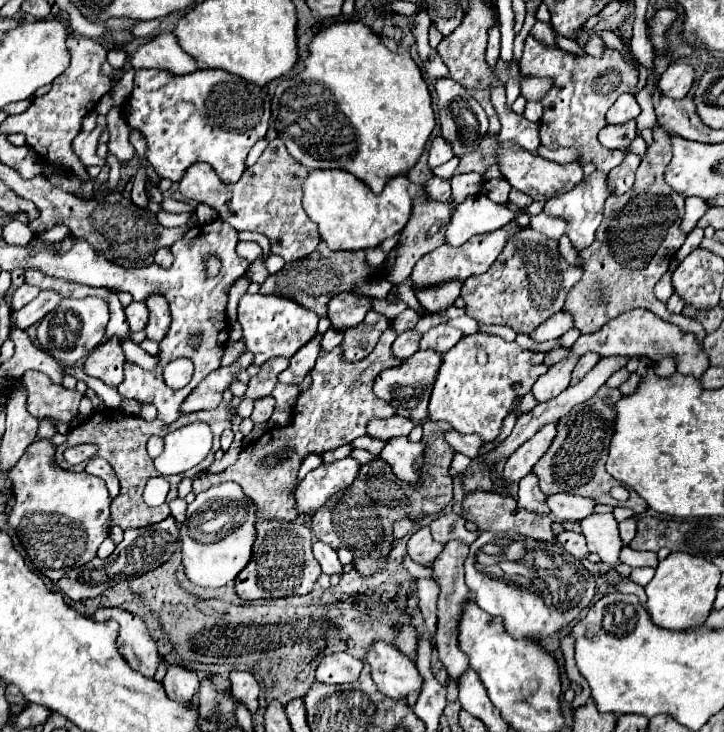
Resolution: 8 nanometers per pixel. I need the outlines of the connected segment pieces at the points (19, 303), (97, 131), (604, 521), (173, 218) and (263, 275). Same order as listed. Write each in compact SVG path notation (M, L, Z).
M22 284L22 286L16 288L16 292L12 294L12 310L20 310L20 308L26 306L28 302L32 302L38 294L40 294L40 290L36 290L36 286Z
M98 116L96 118L96 128L92 132L80 132L72 144L76 156L84 162L84 166L92 166L92 164L98 164L98 166L106 166L108 162L104 158L100 158L96 154L96 148L98 148L98 140L100 140L100 134L106 130L106 116Z
M590 514L580 522L580 528L588 540L590 552L596 552L606 564L618 564L622 540L618 536L618 522L612 514Z
M166 210L158 212L158 222L162 226L166 226L166 228L170 228L170 226L182 226L182 224L188 222L188 218L190 218L190 214L172 214L172 212L166 212Z
M261 257L250 264L243 276L246 276L251 282L262 284L269 275L270 274L264 265L264 259Z

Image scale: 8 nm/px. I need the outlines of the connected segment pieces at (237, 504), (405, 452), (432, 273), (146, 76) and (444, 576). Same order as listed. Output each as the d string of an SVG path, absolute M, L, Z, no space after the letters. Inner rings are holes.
M224 482L198 494L196 500L188 504L186 520L180 526L182 562L188 580L206 588L220 588L232 582L252 558L252 544L256 540L254 524L256 506L236 482Z
M400 436L400 438L390 438L386 448L382 450L380 458L386 460L392 466L392 472L396 474L396 478L408 482L410 486L418 484L418 470L420 470L420 460L424 460L424 444L418 442L410 442L408 438Z
M510 222L506 226L502 226L500 230L494 230L494 232L486 232L486 234L478 234L478 236L472 236L464 246L458 246L458 248L450 248L450 246L440 246L436 250L432 250L430 254L422 256L416 266L414 266L414 272L410 276L410 280L414 282L414 286L422 288L422 286L434 286L434 284L442 284L446 280L466 280L470 276L476 276L476 274L482 274L486 272L492 262L498 258L498 254L502 252L506 240L516 234L520 230L520 226L516 222Z
M200 68L180 76L168 70L136 70L134 90L122 114L130 130L144 134L148 142L148 164L160 178L180 182L188 166L206 162L216 170L220 180L238 182L250 148L266 136L270 100L262 86L226 70Z
M452 540L444 544L444 550L440 552L440 556L434 560L432 570L434 570L434 578L440 586L440 594L438 594L438 624L436 624L436 650L438 650L438 658L442 660L442 664L446 666L448 674L452 680L460 680L460 674L464 674L464 670L468 670L468 658L464 652L460 652L458 648L458 640L456 640L456 632L458 632L458 618L460 618L460 610L464 606L466 600L472 598L468 586L464 584L464 558L468 556L468 546L464 542Z

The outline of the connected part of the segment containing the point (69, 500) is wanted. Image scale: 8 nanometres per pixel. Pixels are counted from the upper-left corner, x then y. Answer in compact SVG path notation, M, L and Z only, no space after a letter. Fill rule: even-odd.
M50 440L32 442L18 464L8 472L14 488L14 506L8 524L16 530L34 568L58 582L68 568L88 564L110 532L110 496L106 484L86 472L56 468Z

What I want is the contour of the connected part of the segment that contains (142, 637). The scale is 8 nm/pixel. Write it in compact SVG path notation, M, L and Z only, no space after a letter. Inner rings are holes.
M98 608L94 614L94 620L106 622L106 620L116 620L118 622L118 646L120 654L132 662L140 670L140 674L152 678L160 666L160 654L156 650L154 640L146 632L146 624L120 608Z

